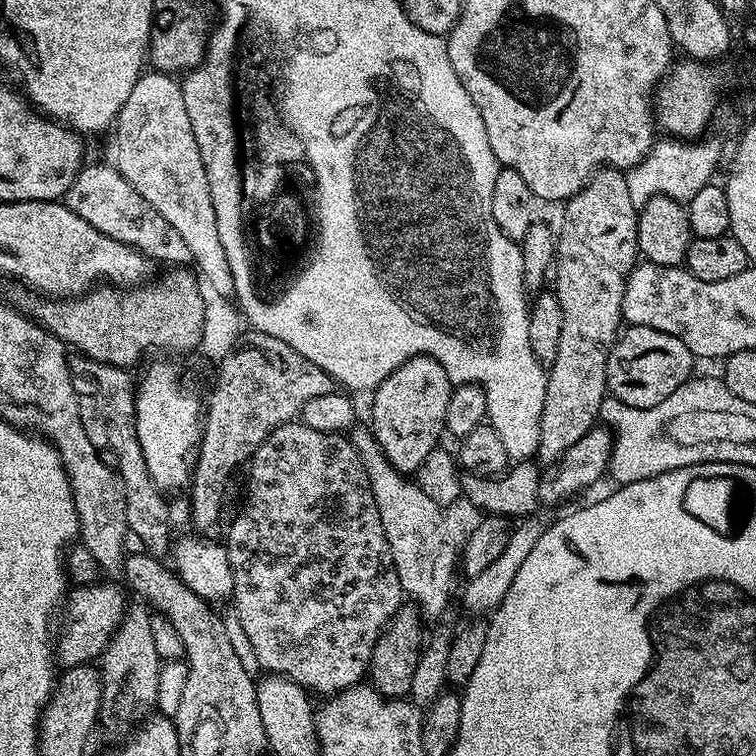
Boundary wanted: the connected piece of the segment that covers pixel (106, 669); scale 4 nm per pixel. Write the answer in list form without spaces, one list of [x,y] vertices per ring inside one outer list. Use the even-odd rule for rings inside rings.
[[[135,603],[127,605],[118,630],[110,638],[98,661],[102,673],[100,720],[103,727],[104,724],[108,727],[110,735],[120,736],[119,738],[127,737],[134,725],[143,721],[155,709],[152,707],[160,696],[162,661],[154,647],[154,637],[150,631],[150,612],[143,603]]]

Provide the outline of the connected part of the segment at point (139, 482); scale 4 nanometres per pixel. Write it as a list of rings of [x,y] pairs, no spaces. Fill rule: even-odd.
[[[83,354],[73,355],[69,359],[68,369],[72,375],[78,414],[82,418],[82,430],[86,430],[86,438],[90,438],[97,450],[103,450],[109,457],[112,455],[116,459],[114,471],[120,477],[120,485],[124,487],[129,533],[133,537],[136,535],[144,543],[141,544],[143,551],[154,557],[167,557],[170,552],[170,525],[167,516],[169,501],[154,486],[146,470],[146,458],[142,458],[142,446],[138,446],[136,388],[134,376],[133,380],[131,376],[133,373],[129,369],[110,366]]]

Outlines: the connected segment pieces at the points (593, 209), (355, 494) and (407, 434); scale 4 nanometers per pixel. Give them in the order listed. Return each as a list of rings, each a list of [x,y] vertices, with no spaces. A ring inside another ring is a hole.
[[[600,168],[589,178],[586,186],[578,190],[563,205],[564,220],[568,223],[568,237],[563,237],[562,247],[557,251],[554,261],[554,291],[562,306],[562,334],[558,337],[558,354],[555,362],[547,369],[548,385],[546,398],[542,402],[542,418],[538,430],[538,446],[535,459],[544,466],[555,466],[600,420],[600,407],[608,392],[606,366],[618,337],[622,332],[622,298],[626,290],[628,275],[638,263],[638,209],[630,198],[624,172],[619,168]],[[612,224],[624,224],[624,256],[619,252],[616,241],[616,228]]]
[[[299,422],[277,426],[258,446],[258,450],[250,461],[251,468],[252,477],[248,480],[248,501],[245,502],[240,517],[233,522],[232,529],[228,532],[228,540],[226,539],[228,561],[232,571],[230,600],[231,603],[236,603],[234,615],[242,624],[242,629],[246,630],[261,669],[265,673],[290,678],[295,684],[302,685],[309,693],[317,692],[320,698],[335,696],[336,693],[352,688],[365,679],[368,663],[374,650],[374,642],[378,642],[380,633],[392,621],[396,611],[402,607],[398,574],[394,570],[390,546],[382,530],[382,518],[378,518],[378,506],[370,490],[368,475],[354,450],[351,439],[334,432],[310,430],[310,426]]]
[[[415,356],[410,358],[398,370],[390,373],[382,383],[371,393],[372,424],[370,431],[382,454],[394,466],[394,470],[403,474],[414,474],[426,462],[426,454],[434,450],[441,443],[440,435],[445,435],[444,419],[446,418],[446,402],[450,402],[450,394],[454,390],[452,379],[442,370],[442,366],[429,356]]]

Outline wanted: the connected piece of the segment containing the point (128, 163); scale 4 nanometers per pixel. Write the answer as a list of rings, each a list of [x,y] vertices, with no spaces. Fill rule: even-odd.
[[[145,71],[138,82],[134,82],[130,98],[122,102],[122,110],[116,116],[111,136],[111,159],[115,167],[134,186],[134,190],[178,231],[186,243],[187,255],[192,256],[193,265],[200,276],[212,281],[221,294],[233,297],[233,274],[218,235],[209,179],[194,130],[190,126],[190,114],[186,114],[181,81],[166,72]]]

